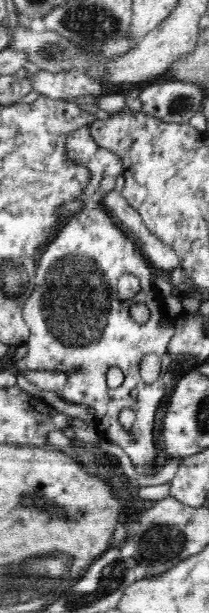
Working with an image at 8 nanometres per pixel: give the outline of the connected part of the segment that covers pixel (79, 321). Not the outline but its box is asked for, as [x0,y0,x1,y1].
[16,127,175,474]

